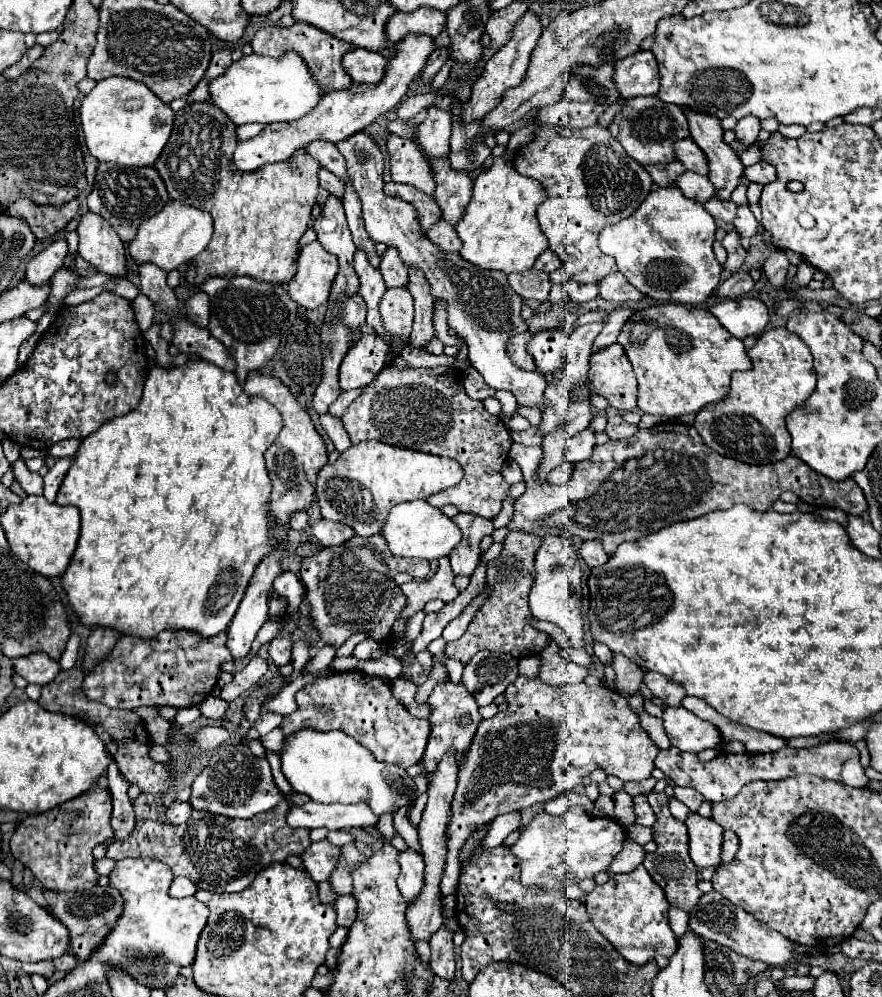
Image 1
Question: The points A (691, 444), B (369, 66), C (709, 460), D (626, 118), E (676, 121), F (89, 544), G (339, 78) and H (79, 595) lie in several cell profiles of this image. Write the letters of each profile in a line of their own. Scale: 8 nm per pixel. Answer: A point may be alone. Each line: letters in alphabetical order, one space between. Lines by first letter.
A C
B
D E
F H
G

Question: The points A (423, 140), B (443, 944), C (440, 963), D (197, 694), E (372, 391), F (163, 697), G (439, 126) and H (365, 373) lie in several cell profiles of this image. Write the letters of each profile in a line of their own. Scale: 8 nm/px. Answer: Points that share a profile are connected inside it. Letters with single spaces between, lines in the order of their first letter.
A G
B C
D F
E
H

